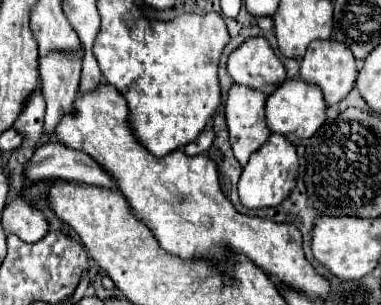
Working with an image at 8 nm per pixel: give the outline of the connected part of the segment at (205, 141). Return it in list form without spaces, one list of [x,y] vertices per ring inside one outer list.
[[[206,128],[204,134],[200,134],[200,138],[196,138],[196,142],[192,142],[192,144],[188,144],[188,146],[184,148],[184,154],[188,154],[188,156],[198,156],[198,154],[208,152],[208,148],[212,146],[212,138],[214,138],[214,132],[212,132],[210,128]]]

